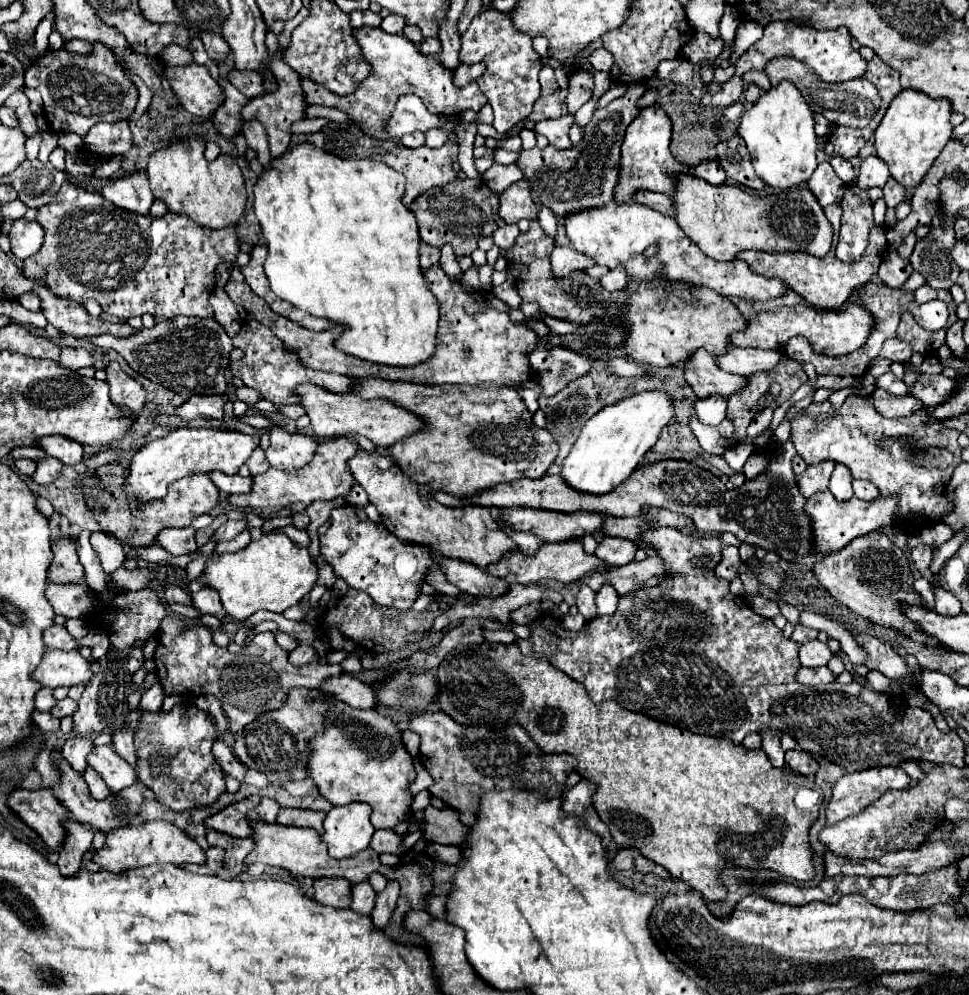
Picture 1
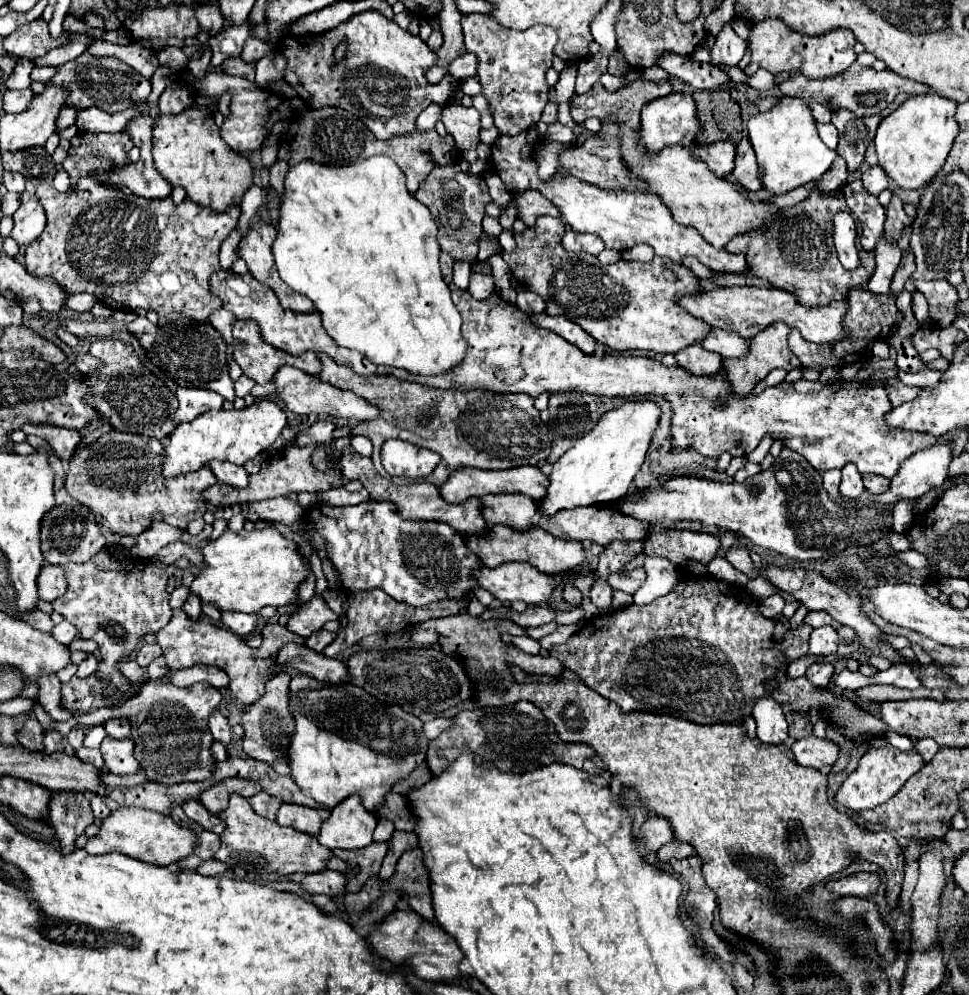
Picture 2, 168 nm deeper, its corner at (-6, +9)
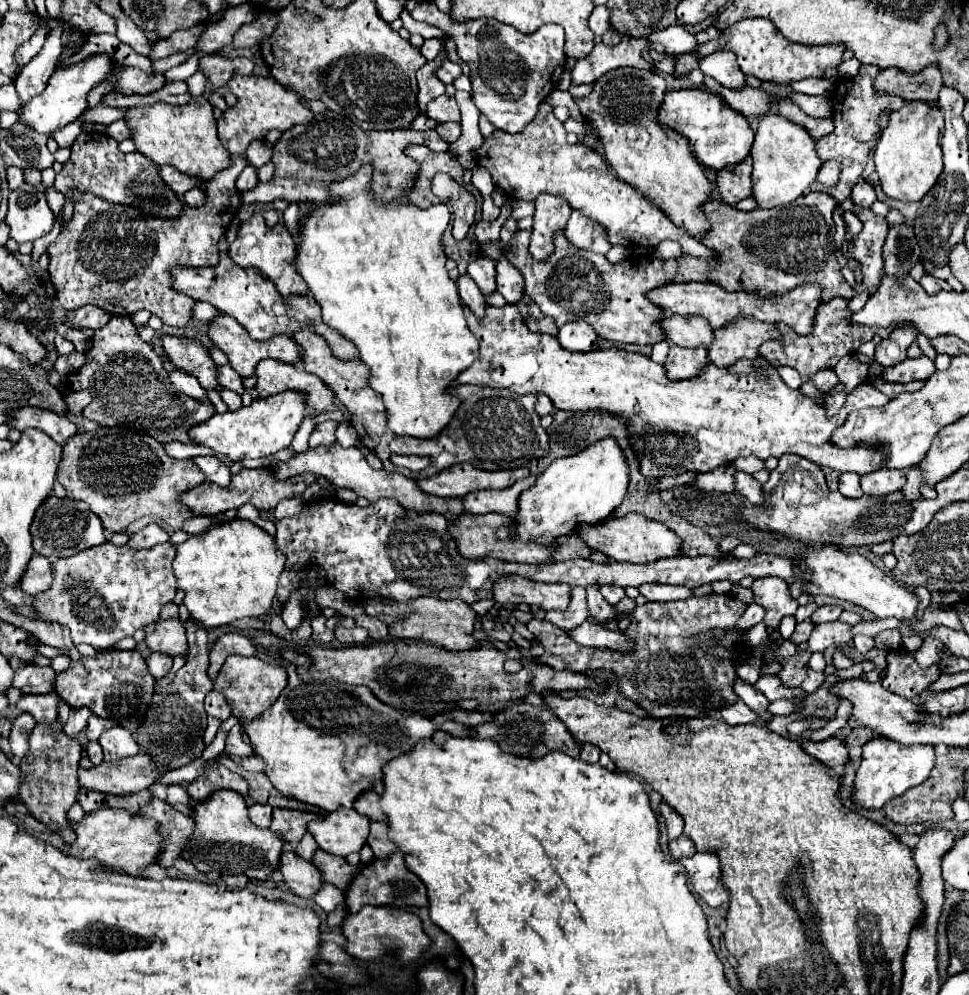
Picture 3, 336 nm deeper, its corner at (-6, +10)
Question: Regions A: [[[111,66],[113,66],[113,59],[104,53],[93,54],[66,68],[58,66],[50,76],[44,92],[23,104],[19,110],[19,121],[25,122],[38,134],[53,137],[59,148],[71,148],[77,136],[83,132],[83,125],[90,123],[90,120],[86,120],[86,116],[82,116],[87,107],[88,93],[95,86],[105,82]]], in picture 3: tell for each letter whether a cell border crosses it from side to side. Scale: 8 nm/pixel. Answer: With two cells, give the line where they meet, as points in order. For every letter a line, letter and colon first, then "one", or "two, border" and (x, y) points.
A: two, border (81, 113), (77, 118), (58, 129), (53, 136)

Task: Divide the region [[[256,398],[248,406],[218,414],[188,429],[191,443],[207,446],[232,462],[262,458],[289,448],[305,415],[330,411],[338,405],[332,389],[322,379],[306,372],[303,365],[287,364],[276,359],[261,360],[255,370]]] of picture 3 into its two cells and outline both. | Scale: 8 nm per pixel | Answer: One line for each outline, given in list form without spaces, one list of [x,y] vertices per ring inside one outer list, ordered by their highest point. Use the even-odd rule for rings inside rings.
[[[276,359],[261,360],[255,370],[255,390],[260,398],[280,392],[299,392],[305,395],[310,414],[330,411],[338,405],[332,389],[322,379],[306,372],[303,365],[287,364]]]
[[[293,391],[280,392],[266,398],[256,398],[248,406],[242,405],[234,411],[228,409],[222,414],[215,412],[205,422],[189,428],[188,436],[191,438],[191,443],[207,446],[232,462],[246,458],[257,459],[289,448],[294,434],[307,414],[309,412],[305,395]]]

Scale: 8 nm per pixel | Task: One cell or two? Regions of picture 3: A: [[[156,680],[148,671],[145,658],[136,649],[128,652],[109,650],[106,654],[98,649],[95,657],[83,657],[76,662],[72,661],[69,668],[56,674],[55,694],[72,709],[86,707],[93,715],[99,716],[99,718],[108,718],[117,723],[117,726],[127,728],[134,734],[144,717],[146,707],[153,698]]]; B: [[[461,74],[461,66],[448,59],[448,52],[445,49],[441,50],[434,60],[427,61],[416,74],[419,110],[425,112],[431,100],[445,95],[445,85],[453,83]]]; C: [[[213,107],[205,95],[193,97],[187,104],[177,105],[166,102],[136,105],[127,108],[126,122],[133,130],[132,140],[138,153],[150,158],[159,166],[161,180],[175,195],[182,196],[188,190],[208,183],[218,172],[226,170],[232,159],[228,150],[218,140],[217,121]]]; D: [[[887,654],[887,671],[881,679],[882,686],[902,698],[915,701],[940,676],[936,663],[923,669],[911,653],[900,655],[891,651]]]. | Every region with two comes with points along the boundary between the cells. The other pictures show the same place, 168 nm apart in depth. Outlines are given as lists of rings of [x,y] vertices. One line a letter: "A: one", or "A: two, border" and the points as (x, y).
A: one
B: two, border (447, 59), (435, 72), (444, 85)
C: two, border (159, 167), (163, 164), (168, 164), (182, 173), (197, 177), (202, 183)
D: one

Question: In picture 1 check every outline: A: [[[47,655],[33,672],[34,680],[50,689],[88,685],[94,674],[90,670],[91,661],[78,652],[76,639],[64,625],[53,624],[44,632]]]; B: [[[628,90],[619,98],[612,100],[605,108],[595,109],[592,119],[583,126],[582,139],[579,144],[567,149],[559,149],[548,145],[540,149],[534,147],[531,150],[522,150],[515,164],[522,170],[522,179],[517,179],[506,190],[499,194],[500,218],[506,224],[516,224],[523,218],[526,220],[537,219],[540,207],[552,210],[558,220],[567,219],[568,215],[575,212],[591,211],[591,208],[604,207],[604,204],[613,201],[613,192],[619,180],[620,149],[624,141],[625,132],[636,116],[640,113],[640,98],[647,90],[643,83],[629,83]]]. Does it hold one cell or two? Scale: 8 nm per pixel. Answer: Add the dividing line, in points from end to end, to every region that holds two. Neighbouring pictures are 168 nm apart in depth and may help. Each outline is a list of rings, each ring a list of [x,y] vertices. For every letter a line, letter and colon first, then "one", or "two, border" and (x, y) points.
A: two, border (47, 649), (62, 650), (76, 649)
B: two, border (523, 178), (528, 183), (533, 199), (540, 206)

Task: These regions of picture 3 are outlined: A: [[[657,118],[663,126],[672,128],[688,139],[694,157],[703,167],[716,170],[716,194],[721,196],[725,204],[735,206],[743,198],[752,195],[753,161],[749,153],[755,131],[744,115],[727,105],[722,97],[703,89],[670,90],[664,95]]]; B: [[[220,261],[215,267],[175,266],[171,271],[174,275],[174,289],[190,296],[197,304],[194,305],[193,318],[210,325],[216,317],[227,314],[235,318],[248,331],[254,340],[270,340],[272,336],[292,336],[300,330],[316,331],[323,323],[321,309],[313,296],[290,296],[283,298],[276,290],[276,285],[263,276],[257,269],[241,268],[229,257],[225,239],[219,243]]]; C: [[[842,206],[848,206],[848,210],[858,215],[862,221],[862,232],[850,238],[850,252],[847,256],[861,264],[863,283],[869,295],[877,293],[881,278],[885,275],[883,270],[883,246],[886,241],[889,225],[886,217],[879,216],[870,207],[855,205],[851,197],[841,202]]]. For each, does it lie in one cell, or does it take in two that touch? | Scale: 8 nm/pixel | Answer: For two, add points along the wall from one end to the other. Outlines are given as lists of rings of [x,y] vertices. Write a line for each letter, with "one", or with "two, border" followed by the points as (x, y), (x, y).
A: two, border (749, 155), (742, 161), (723, 167), (716, 172)
B: two, border (197, 301), (207, 301), (221, 313)
C: one

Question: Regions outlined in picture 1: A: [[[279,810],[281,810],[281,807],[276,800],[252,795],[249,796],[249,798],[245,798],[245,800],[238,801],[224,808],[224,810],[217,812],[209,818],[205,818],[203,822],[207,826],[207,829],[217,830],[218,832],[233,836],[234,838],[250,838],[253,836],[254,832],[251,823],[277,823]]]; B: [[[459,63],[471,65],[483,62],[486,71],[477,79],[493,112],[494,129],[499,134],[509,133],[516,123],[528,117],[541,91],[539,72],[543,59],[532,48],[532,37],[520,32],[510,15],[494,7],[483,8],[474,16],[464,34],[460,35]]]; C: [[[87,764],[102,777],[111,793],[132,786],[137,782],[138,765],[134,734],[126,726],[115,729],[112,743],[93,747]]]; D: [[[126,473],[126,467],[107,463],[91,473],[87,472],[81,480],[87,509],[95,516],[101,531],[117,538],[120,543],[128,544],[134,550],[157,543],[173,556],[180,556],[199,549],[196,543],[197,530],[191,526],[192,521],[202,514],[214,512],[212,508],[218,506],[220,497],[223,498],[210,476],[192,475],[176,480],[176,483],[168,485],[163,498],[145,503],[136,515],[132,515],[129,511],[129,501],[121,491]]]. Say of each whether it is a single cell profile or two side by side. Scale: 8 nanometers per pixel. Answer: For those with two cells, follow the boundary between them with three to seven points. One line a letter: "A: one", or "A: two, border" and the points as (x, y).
A: two, border (261, 797), (257, 806), (247, 814), (247, 818), (251, 822)
B: one
C: two, border (112, 742), (113, 748), (135, 770)
D: two, border (190, 525), (166, 527), (156, 537), (157, 542)

